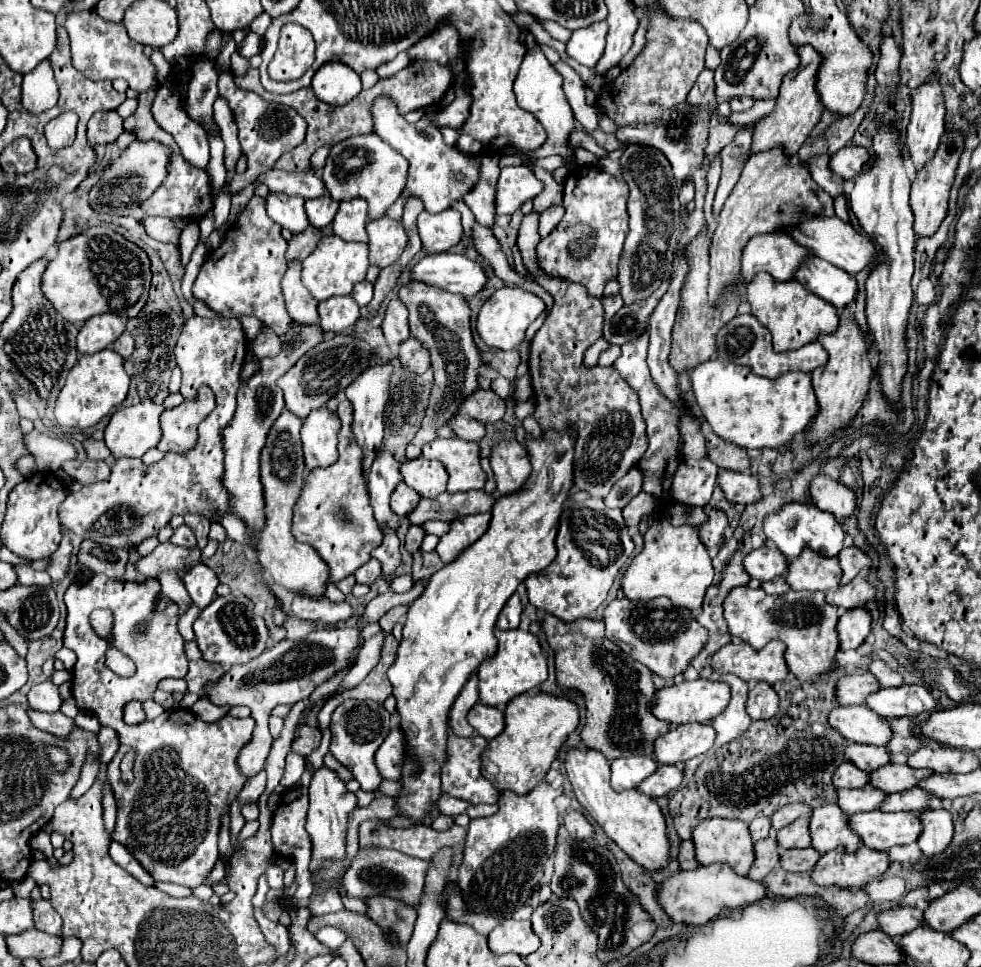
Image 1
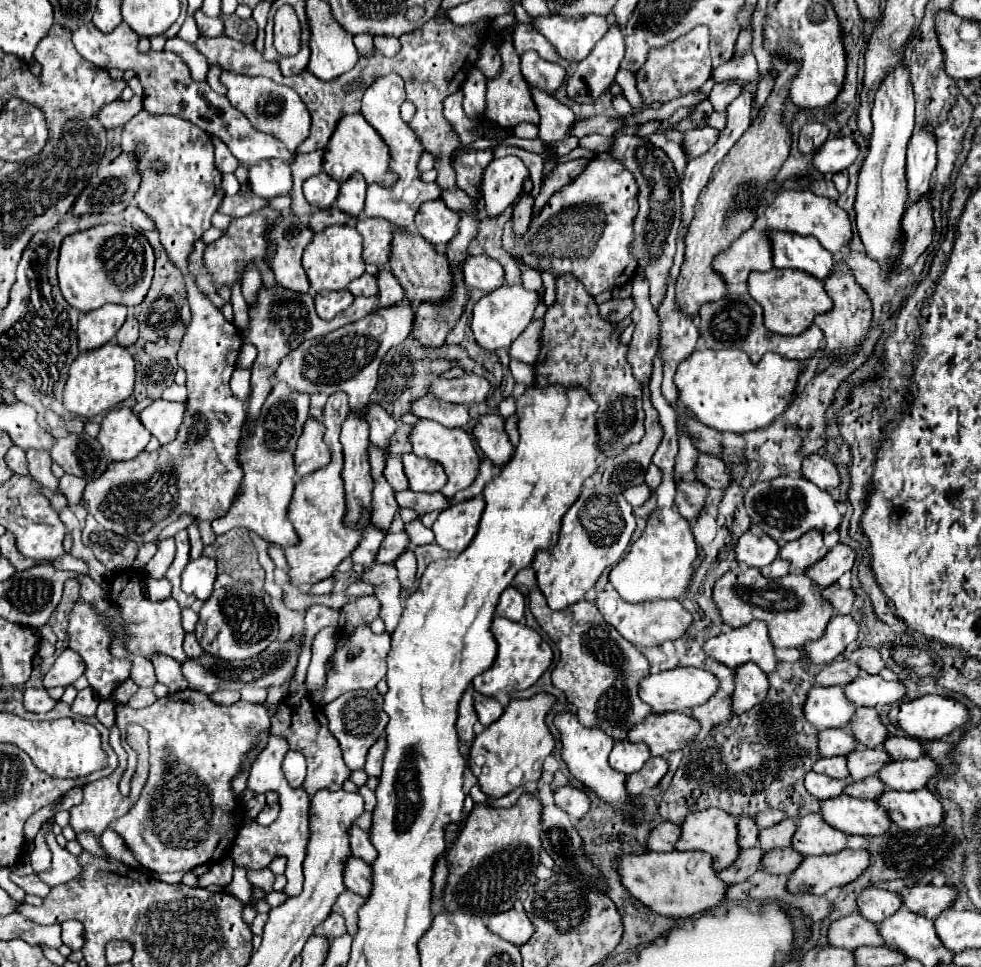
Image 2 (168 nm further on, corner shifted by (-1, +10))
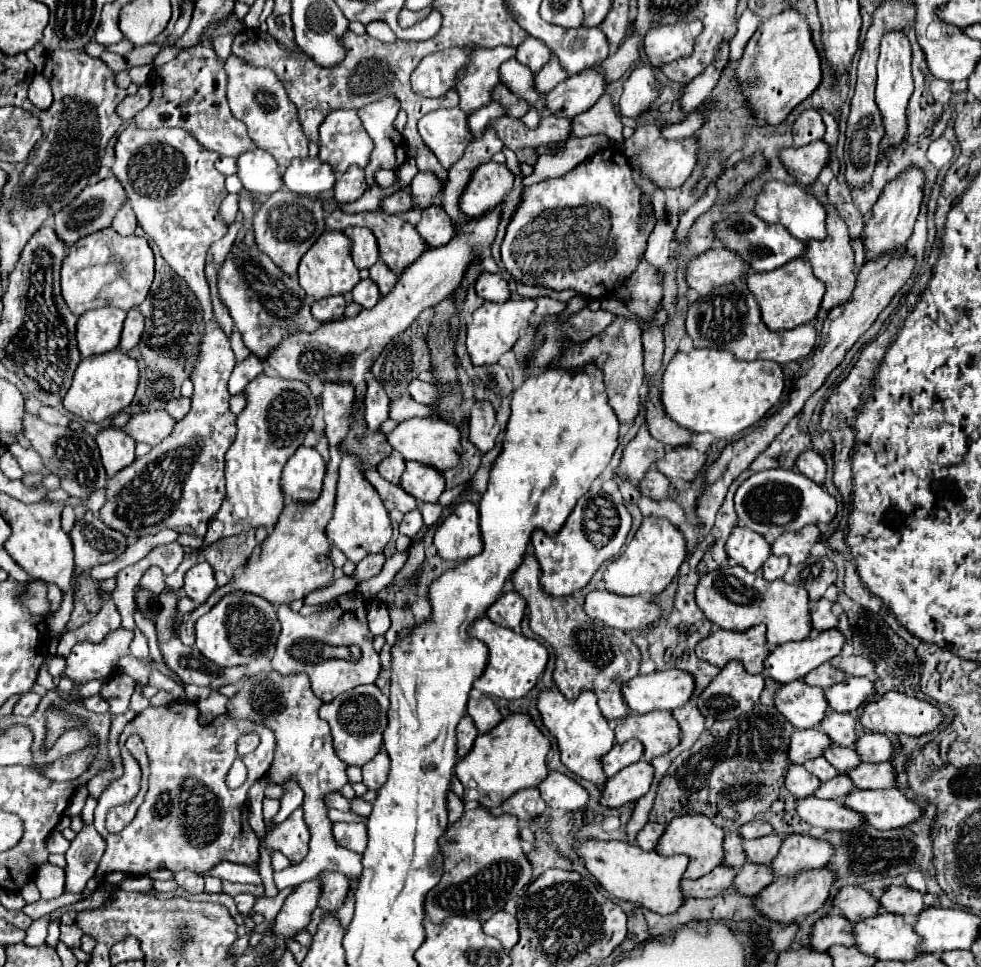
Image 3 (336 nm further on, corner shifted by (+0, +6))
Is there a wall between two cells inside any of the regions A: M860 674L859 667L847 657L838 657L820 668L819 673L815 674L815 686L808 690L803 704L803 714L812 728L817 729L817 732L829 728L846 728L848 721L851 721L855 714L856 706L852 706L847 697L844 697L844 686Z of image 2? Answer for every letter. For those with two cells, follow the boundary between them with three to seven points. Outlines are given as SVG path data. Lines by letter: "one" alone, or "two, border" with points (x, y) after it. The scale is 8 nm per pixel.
A: two, border (815, 686), (829, 686), (843, 686)

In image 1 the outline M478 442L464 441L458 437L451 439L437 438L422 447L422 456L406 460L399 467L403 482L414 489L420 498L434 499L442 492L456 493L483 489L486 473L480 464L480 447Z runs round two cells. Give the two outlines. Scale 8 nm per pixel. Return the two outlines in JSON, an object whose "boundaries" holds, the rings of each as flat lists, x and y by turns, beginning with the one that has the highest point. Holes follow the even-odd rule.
{"boundaries":[[[458,437,437,438,422,447,425,459,441,461,448,472,447,493,483,489,486,473,480,464,478,442]],[[425,459,406,460,399,467,403,482,414,489,420,498,434,499,447,492,448,472,441,461]]]}

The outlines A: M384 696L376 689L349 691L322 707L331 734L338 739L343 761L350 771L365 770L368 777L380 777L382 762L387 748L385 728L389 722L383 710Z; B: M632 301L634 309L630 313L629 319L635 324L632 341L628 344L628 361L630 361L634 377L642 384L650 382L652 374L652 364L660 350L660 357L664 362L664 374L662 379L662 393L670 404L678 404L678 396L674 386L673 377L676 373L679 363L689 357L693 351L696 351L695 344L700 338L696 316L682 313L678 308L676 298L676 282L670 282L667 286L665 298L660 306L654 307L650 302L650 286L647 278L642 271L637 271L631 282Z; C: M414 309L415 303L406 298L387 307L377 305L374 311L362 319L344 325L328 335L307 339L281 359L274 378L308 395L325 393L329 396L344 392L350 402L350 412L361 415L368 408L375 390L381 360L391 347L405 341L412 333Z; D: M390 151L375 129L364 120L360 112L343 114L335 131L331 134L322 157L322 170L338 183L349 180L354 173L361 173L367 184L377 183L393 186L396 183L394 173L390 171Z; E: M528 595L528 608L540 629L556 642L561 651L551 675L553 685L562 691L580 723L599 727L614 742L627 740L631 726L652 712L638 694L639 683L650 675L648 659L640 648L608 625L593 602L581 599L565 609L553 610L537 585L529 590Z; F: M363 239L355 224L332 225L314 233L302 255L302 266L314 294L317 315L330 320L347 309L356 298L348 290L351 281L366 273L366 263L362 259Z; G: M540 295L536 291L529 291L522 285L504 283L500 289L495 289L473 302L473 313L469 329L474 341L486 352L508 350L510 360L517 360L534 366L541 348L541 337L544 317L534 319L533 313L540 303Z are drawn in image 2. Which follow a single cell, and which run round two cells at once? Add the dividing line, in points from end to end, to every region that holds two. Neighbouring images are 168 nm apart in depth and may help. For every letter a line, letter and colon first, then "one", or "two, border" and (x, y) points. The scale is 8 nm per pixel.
A: two, border (384, 735), (366, 752), (364, 769)
B: two, border (655, 307), (654, 309), (660, 319), (659, 348)
C: one
D: one
E: one
F: two, border (347, 290), (320, 290), (314, 294)
G: two, border (533, 319), (510, 343), (508, 349)

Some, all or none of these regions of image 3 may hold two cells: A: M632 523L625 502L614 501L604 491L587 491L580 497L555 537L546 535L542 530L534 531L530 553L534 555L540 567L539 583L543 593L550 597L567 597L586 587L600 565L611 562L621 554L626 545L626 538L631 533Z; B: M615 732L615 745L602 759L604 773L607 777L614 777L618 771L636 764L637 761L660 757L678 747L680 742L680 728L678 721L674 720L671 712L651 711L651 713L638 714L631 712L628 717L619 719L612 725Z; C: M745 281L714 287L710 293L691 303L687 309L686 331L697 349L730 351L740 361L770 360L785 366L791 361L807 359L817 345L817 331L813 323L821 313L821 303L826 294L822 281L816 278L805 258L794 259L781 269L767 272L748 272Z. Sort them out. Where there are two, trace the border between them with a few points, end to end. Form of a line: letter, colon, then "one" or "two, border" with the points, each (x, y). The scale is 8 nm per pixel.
A: one
B: two, border (615, 742), (624, 742), (629, 738), (637, 739), (643, 746), (644, 758)
C: two, border (745, 281), (757, 302), (761, 320), (770, 330), (780, 331), (812, 322)

